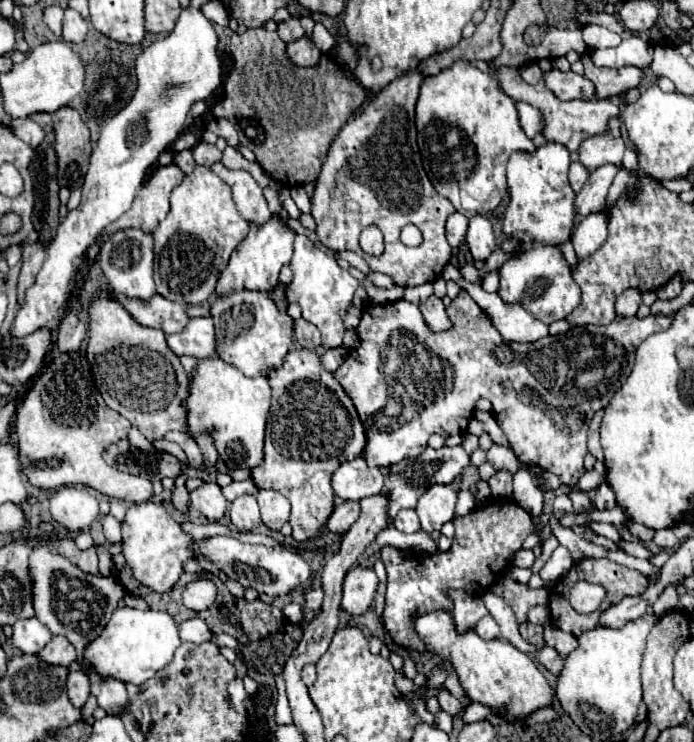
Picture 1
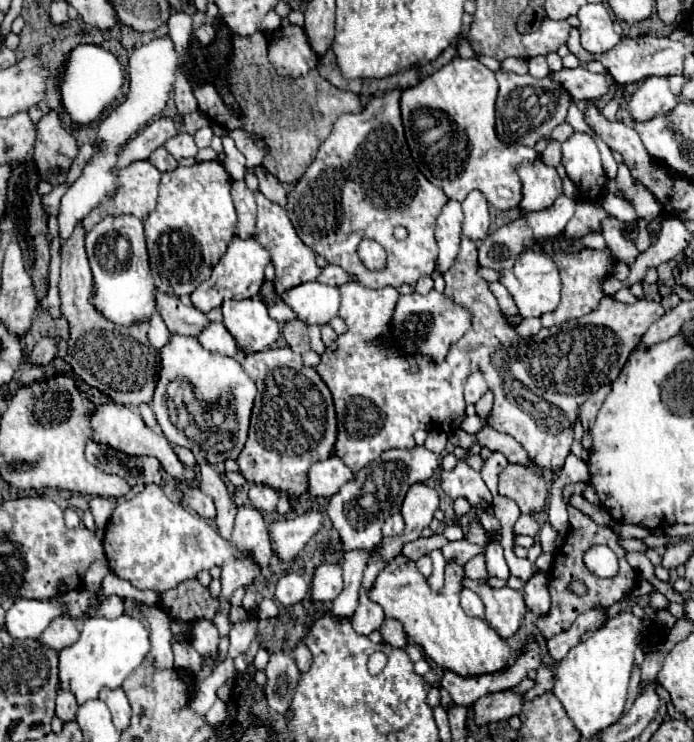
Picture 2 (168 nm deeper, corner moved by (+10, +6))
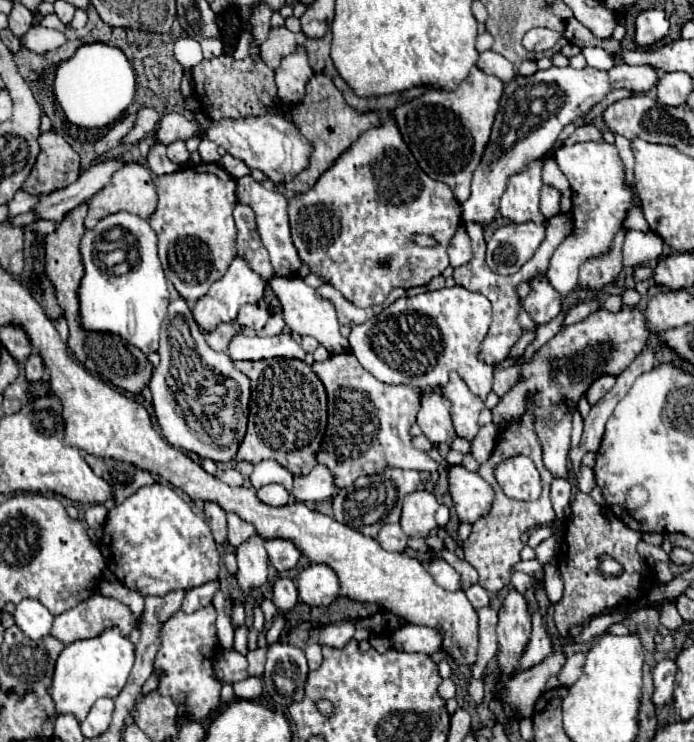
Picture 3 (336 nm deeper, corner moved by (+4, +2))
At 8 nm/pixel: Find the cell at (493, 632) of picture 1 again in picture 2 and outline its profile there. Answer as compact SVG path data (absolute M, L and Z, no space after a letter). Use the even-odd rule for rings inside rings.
M469 588L461 590L461 606L463 606L465 614L469 614L469 616L475 616L475 618L483 618L485 616L485 606L483 606L481 598Z

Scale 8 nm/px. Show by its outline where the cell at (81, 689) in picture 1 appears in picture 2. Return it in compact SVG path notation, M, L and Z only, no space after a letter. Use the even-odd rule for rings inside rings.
M59 690L57 692L57 708L55 708L55 714L63 720L63 722L73 722L75 716L77 716L77 700L71 692L67 690Z

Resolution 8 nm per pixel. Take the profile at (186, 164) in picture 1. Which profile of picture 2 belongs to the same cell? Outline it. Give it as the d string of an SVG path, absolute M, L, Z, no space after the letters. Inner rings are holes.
M163 146L157 148L157 150L149 156L149 162L151 162L153 166L157 166L159 172L169 172L169 170L175 170L175 168L177 168L177 160L175 160Z

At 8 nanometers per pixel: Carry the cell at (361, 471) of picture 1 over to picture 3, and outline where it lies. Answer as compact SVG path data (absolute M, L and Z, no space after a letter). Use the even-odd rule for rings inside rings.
M317 464L307 476L295 476L293 496L299 502L323 502L335 494L335 474L323 464Z

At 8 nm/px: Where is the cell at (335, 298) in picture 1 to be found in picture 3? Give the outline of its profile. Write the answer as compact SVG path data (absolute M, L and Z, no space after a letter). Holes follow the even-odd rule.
M243 176L237 180L237 200L243 204L249 204L255 214L257 214L257 230L261 234L263 246L269 252L269 258L273 262L275 274L277 276L295 276L299 272L299 268L303 266L303 260L297 254L297 248L293 246L291 240L291 230L289 230L289 216L287 216L287 200L279 190L267 188L263 184L259 184L253 176Z

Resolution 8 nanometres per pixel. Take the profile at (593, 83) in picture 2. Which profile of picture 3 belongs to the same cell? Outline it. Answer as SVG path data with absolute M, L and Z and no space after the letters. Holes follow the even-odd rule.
M615 64L609 70L611 88L625 88L631 92L647 92L657 82L657 70L651 66L627 66Z

